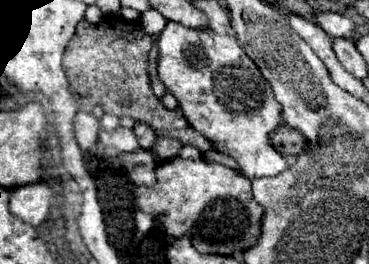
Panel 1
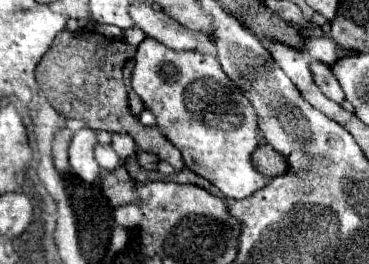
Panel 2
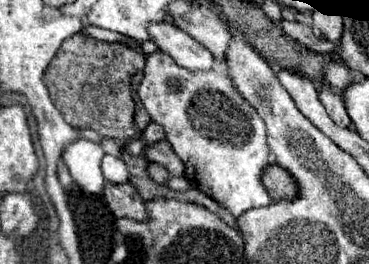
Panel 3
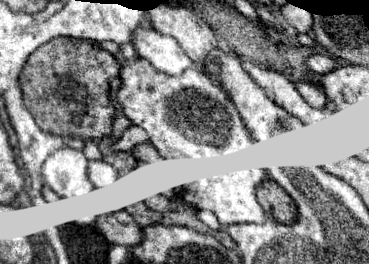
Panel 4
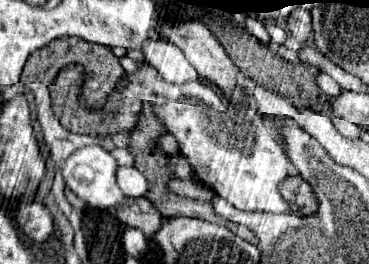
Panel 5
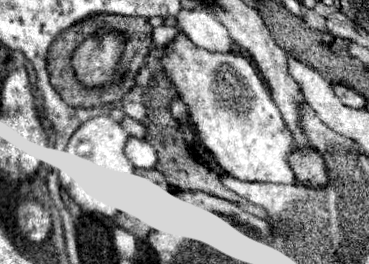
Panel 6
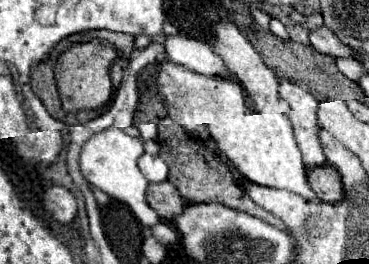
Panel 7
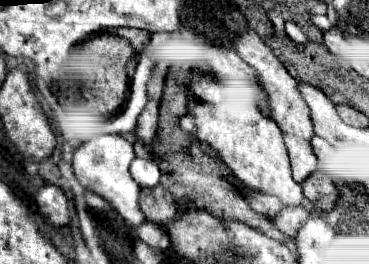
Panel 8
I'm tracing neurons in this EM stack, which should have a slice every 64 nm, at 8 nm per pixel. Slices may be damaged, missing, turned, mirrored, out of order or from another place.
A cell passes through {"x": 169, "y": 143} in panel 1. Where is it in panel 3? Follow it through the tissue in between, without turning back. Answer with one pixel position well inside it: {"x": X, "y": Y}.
{"x": 161, "y": 176}

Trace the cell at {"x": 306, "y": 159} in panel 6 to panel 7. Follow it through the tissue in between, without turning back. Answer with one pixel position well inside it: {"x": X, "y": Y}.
{"x": 326, "y": 181}

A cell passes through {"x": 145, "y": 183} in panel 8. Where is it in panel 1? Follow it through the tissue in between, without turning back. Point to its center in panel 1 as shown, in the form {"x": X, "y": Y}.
{"x": 125, "y": 140}

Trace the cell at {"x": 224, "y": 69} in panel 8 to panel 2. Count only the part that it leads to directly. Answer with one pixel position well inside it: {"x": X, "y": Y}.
{"x": 159, "y": 26}

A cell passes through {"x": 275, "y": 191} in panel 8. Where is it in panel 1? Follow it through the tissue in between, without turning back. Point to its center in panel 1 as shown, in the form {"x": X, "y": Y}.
{"x": 223, "y": 95}

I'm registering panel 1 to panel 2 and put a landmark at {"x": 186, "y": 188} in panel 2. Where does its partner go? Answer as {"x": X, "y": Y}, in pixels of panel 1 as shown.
{"x": 215, "y": 172}

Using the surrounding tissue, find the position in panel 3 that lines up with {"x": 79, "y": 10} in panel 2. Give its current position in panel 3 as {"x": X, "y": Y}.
{"x": 87, "y": 18}

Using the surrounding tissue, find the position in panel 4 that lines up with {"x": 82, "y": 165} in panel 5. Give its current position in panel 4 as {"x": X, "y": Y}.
{"x": 60, "y": 169}

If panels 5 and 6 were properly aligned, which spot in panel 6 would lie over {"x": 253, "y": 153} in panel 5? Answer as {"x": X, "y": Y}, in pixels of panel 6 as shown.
{"x": 253, "y": 122}

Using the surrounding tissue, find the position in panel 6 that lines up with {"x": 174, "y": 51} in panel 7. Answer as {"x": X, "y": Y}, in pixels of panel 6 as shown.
{"x": 195, "y": 31}

